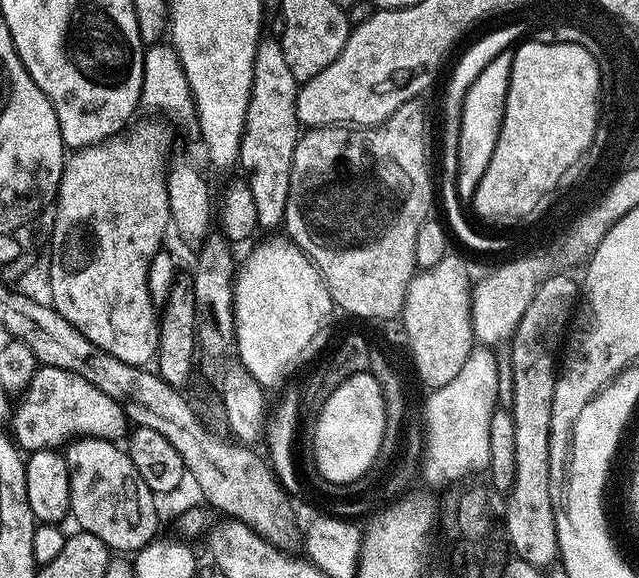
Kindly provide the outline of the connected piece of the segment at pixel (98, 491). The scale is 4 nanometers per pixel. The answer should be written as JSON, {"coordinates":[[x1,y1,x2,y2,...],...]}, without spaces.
{"coordinates":[[75,436,65,446,70,476,70,517,84,533,104,539,106,546,122,555,137,554,159,536,156,494,140,479,136,463,121,444,104,438]]}

